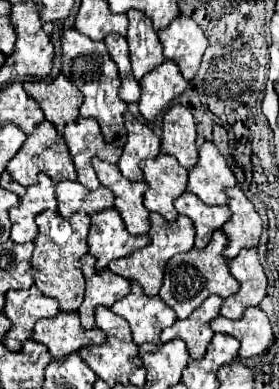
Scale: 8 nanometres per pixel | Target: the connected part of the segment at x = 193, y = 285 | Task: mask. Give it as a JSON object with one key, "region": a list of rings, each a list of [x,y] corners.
{"region":[[[216,230],[212,234],[212,240],[206,248],[198,250],[192,248],[186,254],[178,254],[174,258],[170,258],[170,262],[166,264],[166,272],[164,272],[164,284],[160,288],[160,298],[176,310],[178,318],[188,318],[208,296],[218,294],[222,298],[228,298],[232,294],[238,292],[240,284],[238,280],[230,274],[228,270],[228,260],[222,256],[224,248],[226,248],[226,234],[222,230]]]}

